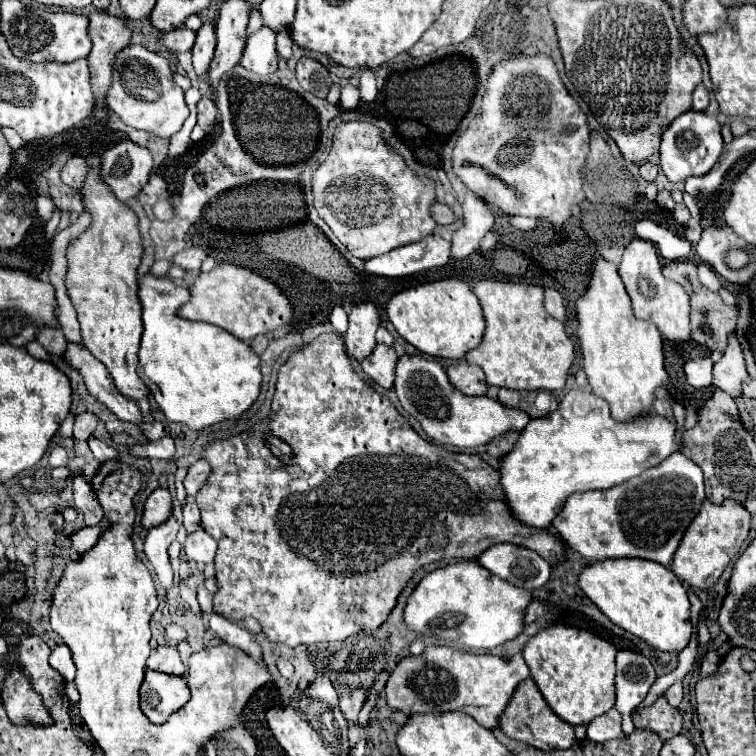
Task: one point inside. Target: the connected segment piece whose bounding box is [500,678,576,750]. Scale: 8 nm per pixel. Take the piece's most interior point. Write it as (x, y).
(527, 718)

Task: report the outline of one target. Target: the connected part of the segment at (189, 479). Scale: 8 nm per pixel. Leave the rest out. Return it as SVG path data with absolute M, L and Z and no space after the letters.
M198 460L194 466L188 468L188 474L186 474L186 478L184 478L184 486L186 486L188 496L196 496L196 494L198 494L198 490L206 484L210 472L212 472L212 468L210 468L210 464L204 462L204 460Z

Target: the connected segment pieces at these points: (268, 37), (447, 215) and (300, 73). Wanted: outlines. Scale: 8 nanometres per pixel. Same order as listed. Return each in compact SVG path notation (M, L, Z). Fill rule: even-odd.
M262 26L248 36L240 64L256 74L272 74L278 68L278 52L274 48L276 32L268 26Z
M434 202L434 204L432 204L430 214L432 214L432 218L434 218L438 224L452 224L452 220L454 220L452 210L450 210L446 204L440 204L440 202Z
M304 56L296 62L296 78L304 90L312 92L318 98L326 98L326 94L332 86L330 72L318 60L308 58L308 56Z

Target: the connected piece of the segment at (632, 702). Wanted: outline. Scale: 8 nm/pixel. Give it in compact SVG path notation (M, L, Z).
M620 650L616 656L616 710L622 714L622 728L631 734L632 710L646 698L652 682L656 680L654 666L646 656L632 650Z

